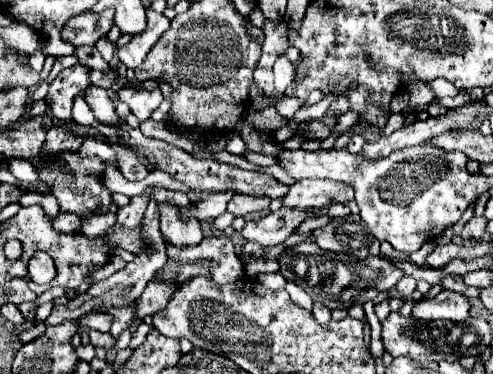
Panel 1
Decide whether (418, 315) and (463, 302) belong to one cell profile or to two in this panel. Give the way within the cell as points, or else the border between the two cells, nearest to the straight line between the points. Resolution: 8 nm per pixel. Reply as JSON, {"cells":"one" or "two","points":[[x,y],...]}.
{"cells":"one","points":[[463,306]]}

